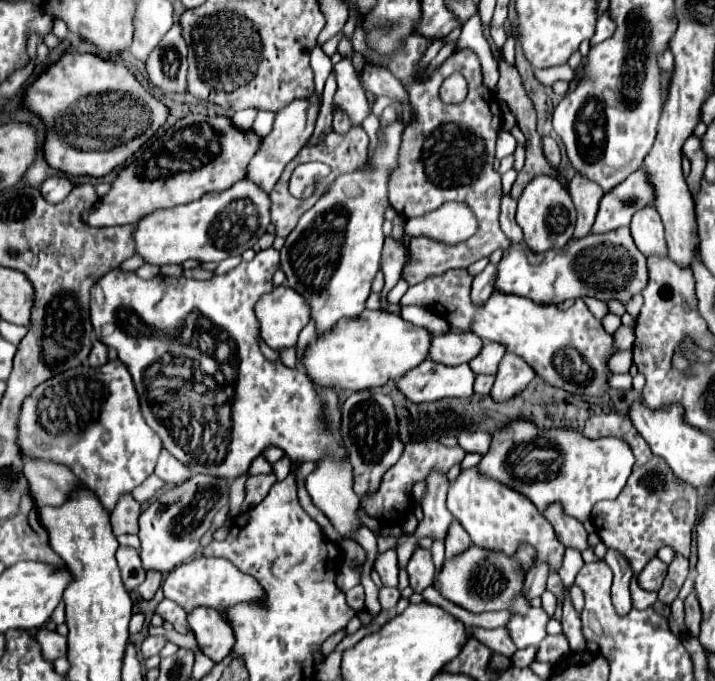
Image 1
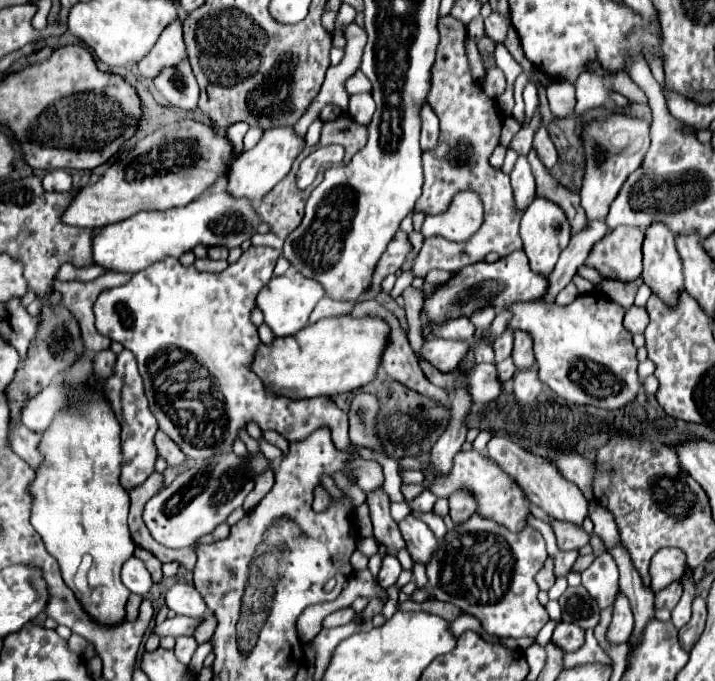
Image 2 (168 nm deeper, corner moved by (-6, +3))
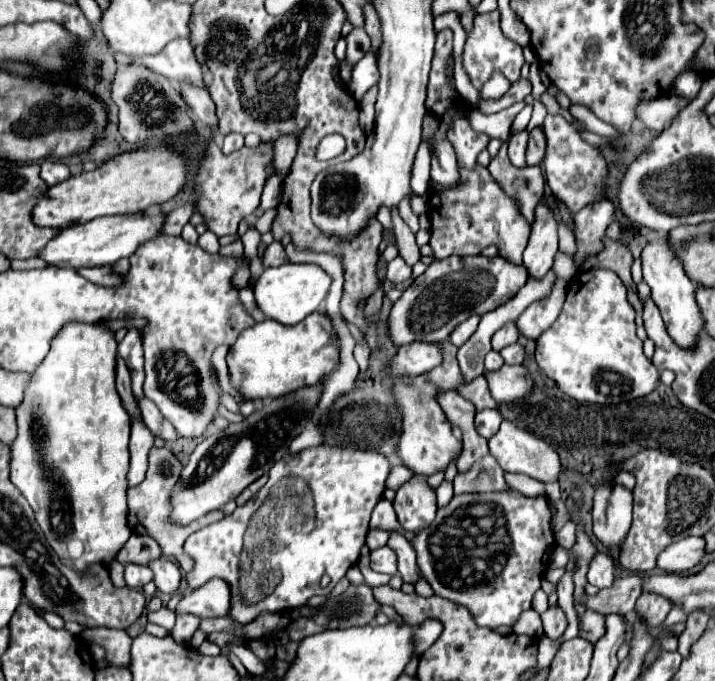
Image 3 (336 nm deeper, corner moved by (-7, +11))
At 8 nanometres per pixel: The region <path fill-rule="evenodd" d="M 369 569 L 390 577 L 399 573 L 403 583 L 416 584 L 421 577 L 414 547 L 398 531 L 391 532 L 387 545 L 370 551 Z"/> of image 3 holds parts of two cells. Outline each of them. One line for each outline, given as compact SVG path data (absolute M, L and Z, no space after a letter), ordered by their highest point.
M392 531L387 546L390 546L397 554L397 573L401 576L403 583L416 584L421 575L417 565L416 551L411 542L398 531Z
M384 545L380 548L372 549L369 553L369 569L373 572L390 575L397 573L397 554L390 548Z

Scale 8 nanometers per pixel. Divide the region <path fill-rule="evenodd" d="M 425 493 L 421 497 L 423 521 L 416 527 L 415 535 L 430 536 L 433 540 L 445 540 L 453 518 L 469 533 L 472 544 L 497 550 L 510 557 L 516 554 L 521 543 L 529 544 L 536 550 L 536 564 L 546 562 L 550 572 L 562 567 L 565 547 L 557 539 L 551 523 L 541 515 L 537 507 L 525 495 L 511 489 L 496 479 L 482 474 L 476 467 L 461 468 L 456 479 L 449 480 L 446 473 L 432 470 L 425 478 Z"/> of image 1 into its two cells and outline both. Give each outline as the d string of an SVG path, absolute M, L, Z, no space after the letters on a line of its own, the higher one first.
M477 465L461 468L456 479L450 480L446 507L469 533L472 544L486 550L497 550L510 557L516 554L521 543L529 544L536 550L536 564L546 562L550 565L550 572L558 572L562 567L566 548L557 539L551 523L525 495L496 479L486 477Z
M432 470L425 478L425 493L421 497L420 506L423 507L423 521L416 527L415 535L430 536L433 540L445 540L449 525L453 521L446 507L446 497L450 486L450 480L446 473Z

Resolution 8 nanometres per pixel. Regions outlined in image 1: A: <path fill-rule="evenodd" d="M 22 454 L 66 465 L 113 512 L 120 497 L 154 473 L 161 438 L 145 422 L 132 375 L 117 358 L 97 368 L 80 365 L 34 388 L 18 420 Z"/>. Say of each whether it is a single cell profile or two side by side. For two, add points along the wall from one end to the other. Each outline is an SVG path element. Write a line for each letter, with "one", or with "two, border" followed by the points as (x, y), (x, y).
A: one

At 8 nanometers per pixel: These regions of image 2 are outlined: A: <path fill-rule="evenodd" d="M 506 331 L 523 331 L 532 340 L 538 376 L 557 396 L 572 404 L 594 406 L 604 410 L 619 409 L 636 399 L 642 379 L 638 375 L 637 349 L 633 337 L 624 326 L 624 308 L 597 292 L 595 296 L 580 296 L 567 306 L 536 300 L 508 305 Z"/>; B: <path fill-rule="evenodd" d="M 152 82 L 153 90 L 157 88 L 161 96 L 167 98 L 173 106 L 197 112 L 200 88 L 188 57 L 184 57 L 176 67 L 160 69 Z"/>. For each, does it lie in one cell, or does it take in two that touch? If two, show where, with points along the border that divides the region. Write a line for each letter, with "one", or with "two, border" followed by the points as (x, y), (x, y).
A: one
B: one

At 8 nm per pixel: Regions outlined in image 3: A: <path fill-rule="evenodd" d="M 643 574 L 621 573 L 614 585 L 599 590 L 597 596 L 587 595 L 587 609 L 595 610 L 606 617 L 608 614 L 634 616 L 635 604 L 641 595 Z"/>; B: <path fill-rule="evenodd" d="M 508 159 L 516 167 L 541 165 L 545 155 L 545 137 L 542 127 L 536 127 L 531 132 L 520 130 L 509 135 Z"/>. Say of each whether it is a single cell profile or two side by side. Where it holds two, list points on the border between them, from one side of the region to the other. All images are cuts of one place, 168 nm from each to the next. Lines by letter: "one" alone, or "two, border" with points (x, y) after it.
A: one
B: two, border (529, 133), (524, 152), (525, 164)

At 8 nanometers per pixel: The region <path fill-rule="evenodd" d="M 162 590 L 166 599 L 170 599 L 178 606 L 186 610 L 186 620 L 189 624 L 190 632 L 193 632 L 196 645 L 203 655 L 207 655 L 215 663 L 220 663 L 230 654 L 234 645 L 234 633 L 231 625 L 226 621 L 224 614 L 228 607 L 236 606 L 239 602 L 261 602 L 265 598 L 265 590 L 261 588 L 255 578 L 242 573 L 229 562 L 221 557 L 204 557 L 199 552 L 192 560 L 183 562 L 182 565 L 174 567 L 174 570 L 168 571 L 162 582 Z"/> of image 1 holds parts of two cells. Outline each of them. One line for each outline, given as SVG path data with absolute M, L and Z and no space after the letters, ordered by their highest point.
M199 552L192 560L183 562L182 565L168 571L162 582L162 590L166 599L170 599L186 610L193 610L197 606L211 607L221 614L225 614L228 607L236 606L239 602L261 602L265 598L265 590L261 588L255 578L242 573L221 557L204 557Z
M197 606L186 612L187 624L193 632L196 645L203 655L220 663L230 654L234 645L234 633L224 614L211 607Z

